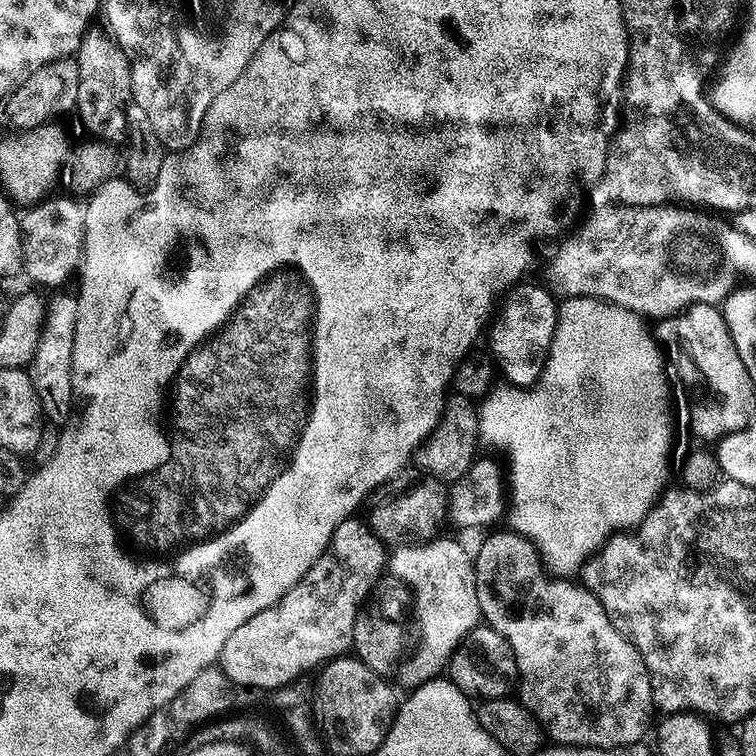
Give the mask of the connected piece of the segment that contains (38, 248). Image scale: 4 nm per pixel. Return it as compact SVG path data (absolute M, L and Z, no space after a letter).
M63 195L45 198L19 213L24 255L23 275L48 288L66 283L71 276L73 279L84 258L85 205L71 195Z

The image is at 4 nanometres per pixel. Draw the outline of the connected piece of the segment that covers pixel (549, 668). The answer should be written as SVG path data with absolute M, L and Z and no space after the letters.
M505 530L505 532L496 532L493 531L491 534L493 536L488 536L484 541L480 544L480 549L475 549L474 552L474 563L476 565L476 593L478 594L478 600L480 604L480 615L482 617L483 623L487 625L487 627L492 628L498 634L502 634L504 638L506 638L506 642L510 646L510 650L514 654L514 662L516 663L516 675L518 677L518 699L521 704L523 704L526 710L530 710L530 714L534 714L534 718L537 722L540 723L540 727L544 729L544 735L547 737L552 744L571 744L574 748L627 748L629 744L639 744L645 738L644 731L649 728L653 723L652 720L652 712L654 713L654 705L652 702L652 679L650 678L650 674L648 673L648 667L646 666L646 662L642 658L642 654L638 654L638 650L631 644L631 642L625 638L617 628L612 625L610 622L610 618L606 614L606 610L603 606L598 602L598 598L592 591L585 588L583 583L577 582L572 578L561 578L545 568L542 561L540 561L540 552L525 536L521 536L519 532L514 532L511 530Z

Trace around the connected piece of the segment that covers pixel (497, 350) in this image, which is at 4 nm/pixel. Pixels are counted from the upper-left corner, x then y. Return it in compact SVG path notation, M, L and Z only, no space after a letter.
M529 282L521 283L507 295L504 310L491 321L491 355L502 369L502 376L517 388L530 389L539 381L544 372L544 363L548 361L548 351L555 338L556 327L560 321L558 300L551 291L535 288Z

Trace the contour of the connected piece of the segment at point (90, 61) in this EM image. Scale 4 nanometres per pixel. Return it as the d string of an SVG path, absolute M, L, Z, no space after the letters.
M89 30L84 33L84 40L80 43L74 59L80 79L75 115L80 115L85 130L95 139L105 142L123 141L128 130L124 110L132 100L130 66L126 54L116 45L107 31Z

